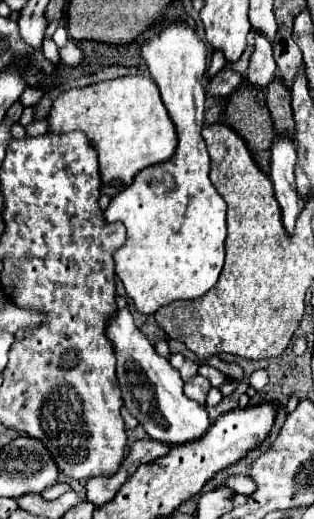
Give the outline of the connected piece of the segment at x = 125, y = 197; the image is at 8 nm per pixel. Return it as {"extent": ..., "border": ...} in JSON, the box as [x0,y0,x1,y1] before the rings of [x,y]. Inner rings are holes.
{"extent":[104,22,228,314],"border":[[[162,22],[162,26],[154,32],[150,40],[146,40],[140,48],[142,58],[148,64],[152,80],[158,84],[162,102],[176,126],[178,132],[178,148],[176,154],[158,166],[150,166],[142,170],[136,180],[112,198],[110,206],[104,210],[104,218],[108,222],[122,222],[126,226],[126,244],[114,254],[116,274],[122,280],[126,294],[134,300],[136,310],[142,314],[154,314],[158,308],[174,302],[174,300],[194,300],[204,296],[220,278],[224,258],[226,258],[226,214],[228,206],[224,198],[216,192],[214,184],[208,178],[210,172],[210,156],[202,138],[202,120],[204,120],[204,78],[206,78],[206,44],[198,36],[198,30],[188,26],[186,22]],[[170,174],[174,178],[174,188],[166,190],[164,176]]]}

